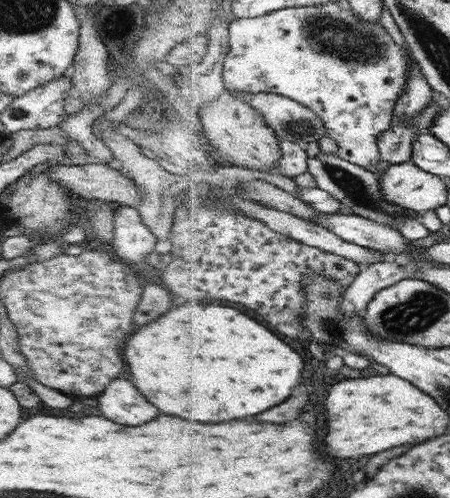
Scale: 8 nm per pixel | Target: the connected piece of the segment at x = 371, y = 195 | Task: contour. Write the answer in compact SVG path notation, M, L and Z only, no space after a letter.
M319 152L317 156L310 157L309 173L316 179L317 187L333 194L337 199L343 202L345 208L352 210L353 214L361 215L378 221L383 219L386 225L398 227L396 217L423 217L422 212L412 210L411 208L397 205L387 199L384 189L382 188L382 175L373 173L361 165L355 165L351 161L343 159L337 153L327 154Z

